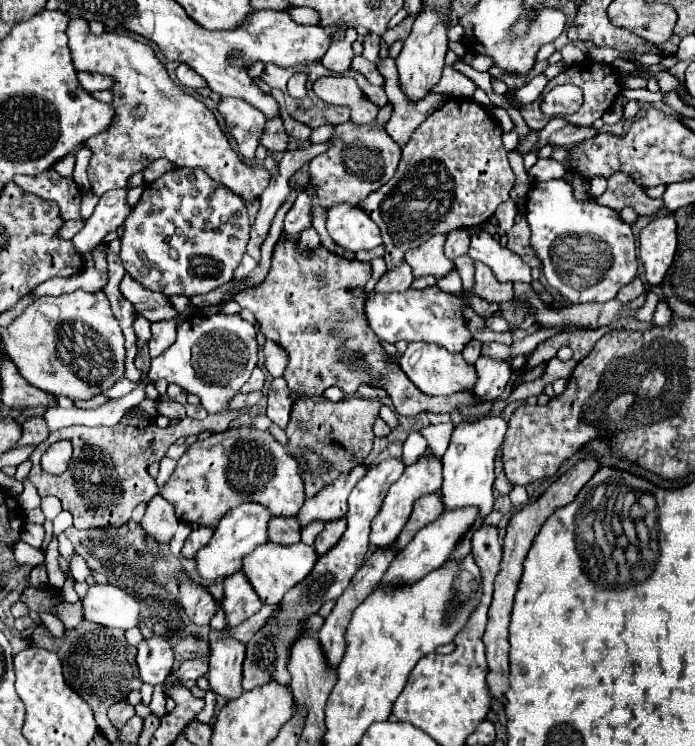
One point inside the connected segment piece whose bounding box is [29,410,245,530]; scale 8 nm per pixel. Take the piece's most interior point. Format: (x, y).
(107, 478)

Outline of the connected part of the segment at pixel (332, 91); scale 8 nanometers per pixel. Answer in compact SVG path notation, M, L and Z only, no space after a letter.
M327 76L313 84L313 92L335 106L347 106L351 110L351 122L371 124L377 118L379 106L373 104L357 86L353 78L347 76Z

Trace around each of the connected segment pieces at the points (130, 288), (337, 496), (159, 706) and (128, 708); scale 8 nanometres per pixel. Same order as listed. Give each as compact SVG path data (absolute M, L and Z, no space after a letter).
M125 274L121 282L121 294L135 306L135 310L145 316L149 322L159 320L173 320L177 316L177 310L169 302L167 296L161 296L159 292L149 292L141 288L129 274Z
M359 464L357 468L337 478L333 484L327 484L321 492L317 492L317 496L307 498L301 512L297 514L301 526L307 526L311 520L329 522L333 518L343 518L347 514L349 492L367 474L367 470L369 470L367 464Z
M155 690L155 692L153 692L153 700L151 700L149 708L151 708L151 712L153 712L159 720L161 720L161 718L165 718L167 710L165 710L165 696L163 696L163 692L159 692L159 690Z
M119 702L119 704L113 704L113 708L109 708L109 720L113 722L115 728L123 728L133 714L135 710L129 702Z

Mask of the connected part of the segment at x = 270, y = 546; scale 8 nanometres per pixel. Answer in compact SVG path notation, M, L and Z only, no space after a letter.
M267 542L259 546L255 552L251 552L249 556L245 556L243 570L263 604L279 604L289 588L295 588L301 580L305 580L311 574L317 560L319 560L319 554L315 552L315 548L303 542L297 542L291 546Z

